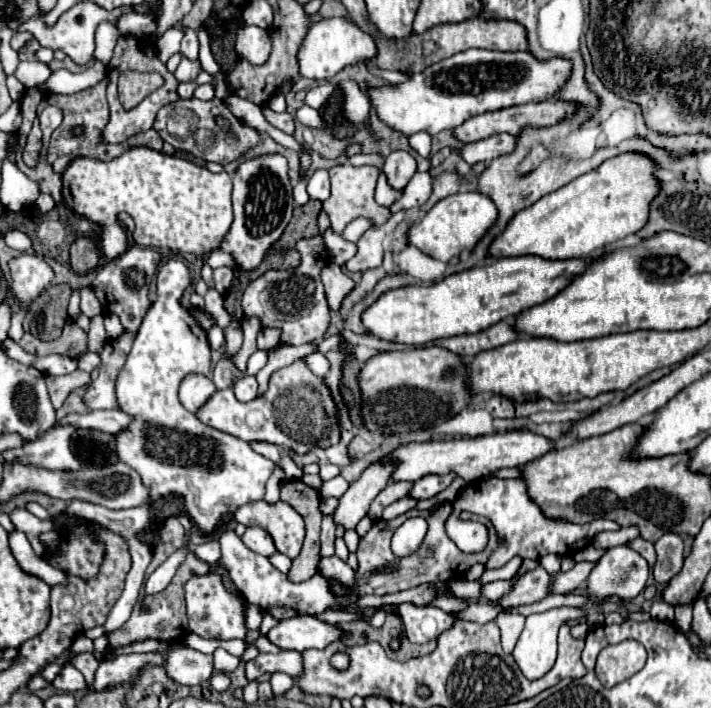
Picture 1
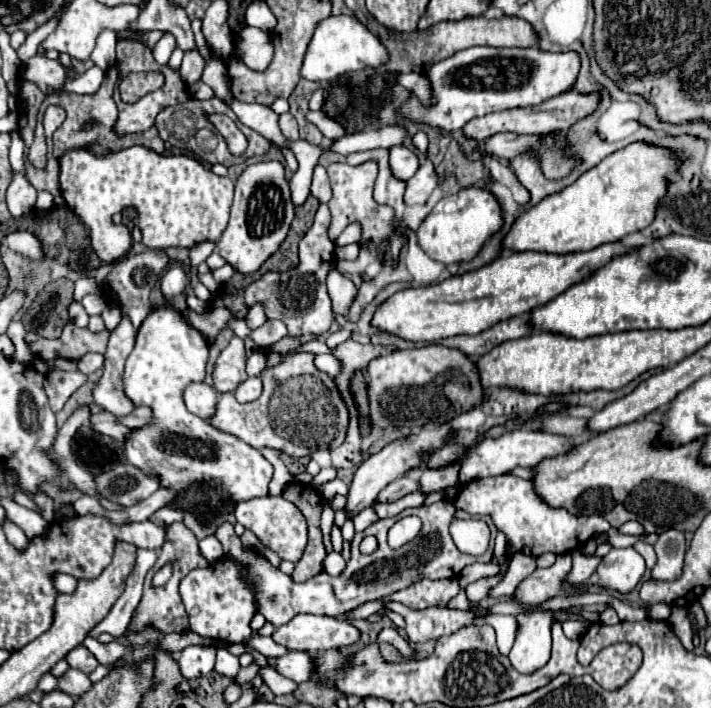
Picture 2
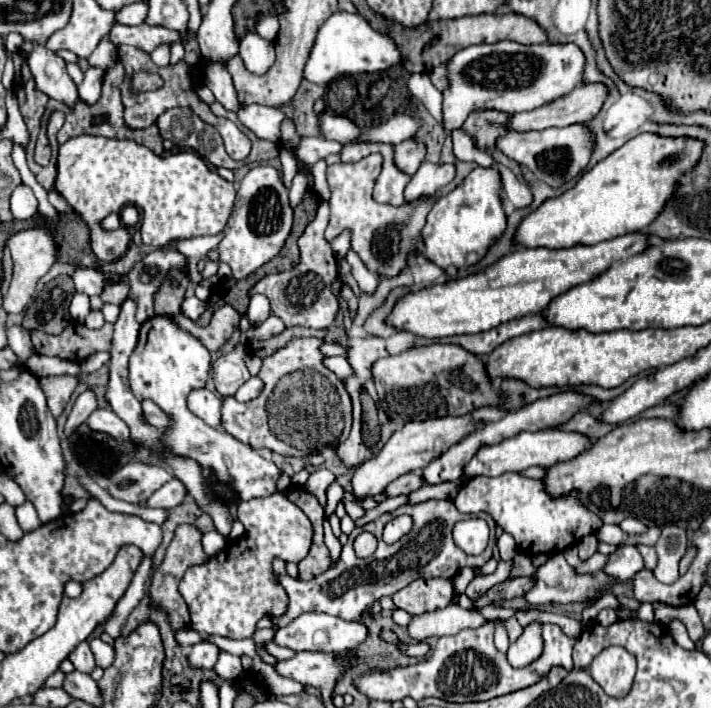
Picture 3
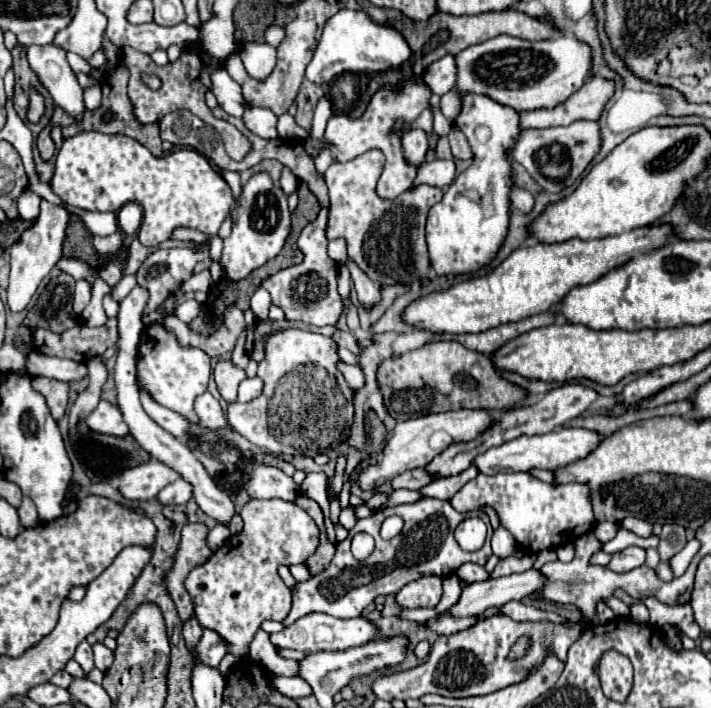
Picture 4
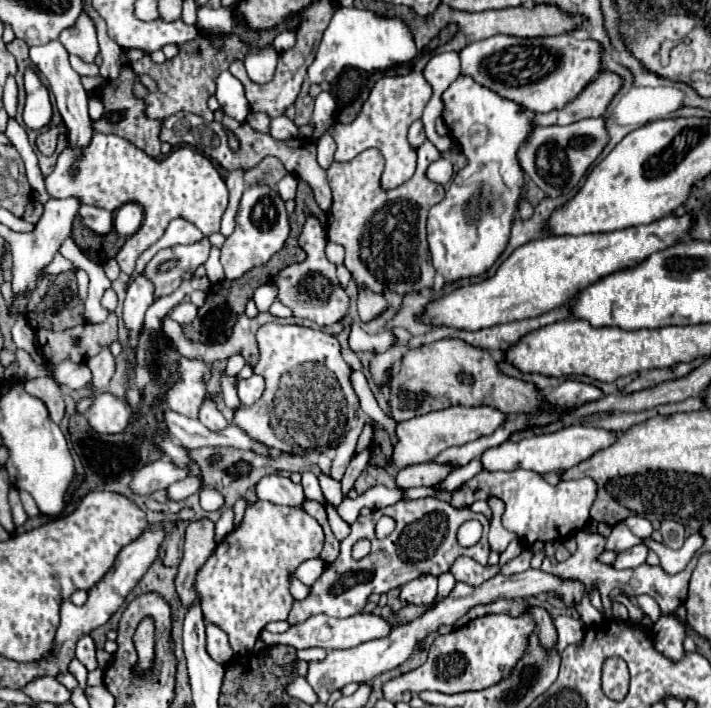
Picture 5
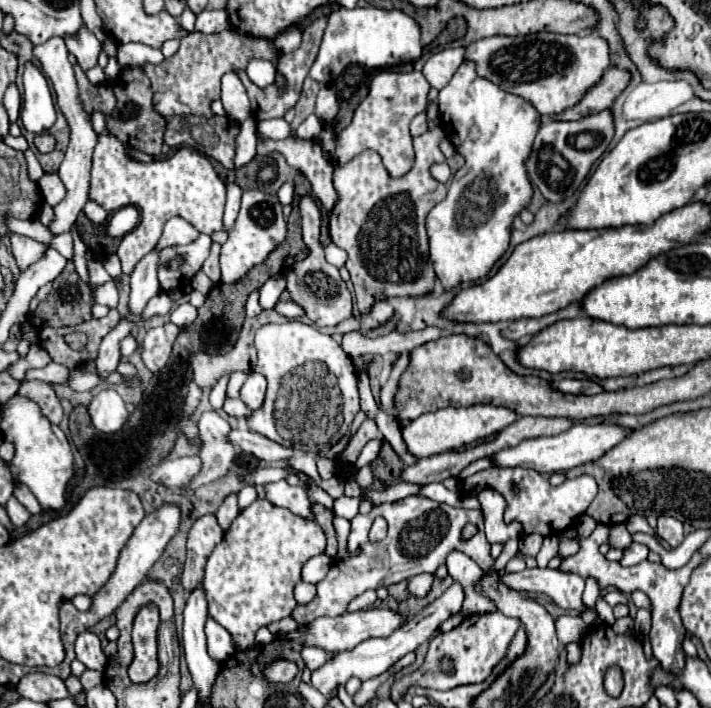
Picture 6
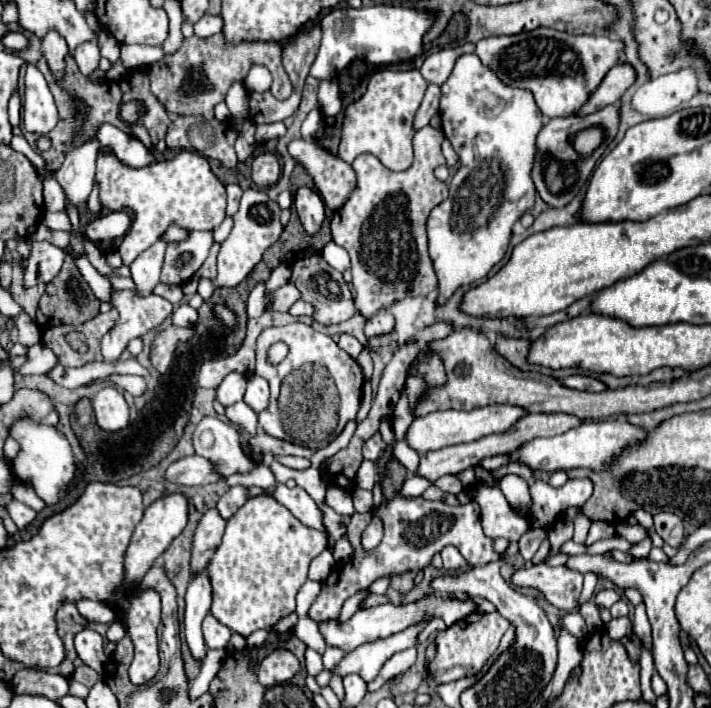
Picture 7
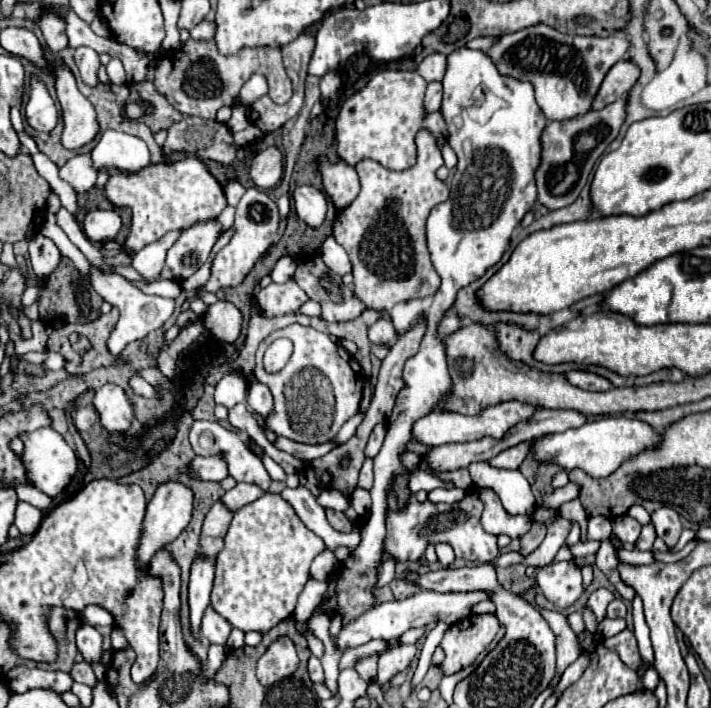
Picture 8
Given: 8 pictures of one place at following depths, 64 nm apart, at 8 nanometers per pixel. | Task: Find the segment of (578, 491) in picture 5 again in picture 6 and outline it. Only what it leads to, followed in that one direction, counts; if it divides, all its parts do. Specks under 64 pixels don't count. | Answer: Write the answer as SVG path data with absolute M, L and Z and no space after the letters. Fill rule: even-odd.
M520 466L488 468L488 470L482 470L462 482L462 492L468 496L476 496L484 488L494 488L506 498L506 502L508 502L508 508L504 514L506 522L516 520L524 526L526 534L536 532L542 536L550 536L550 534L562 532L564 528L572 526L576 522L576 518L586 512L588 504L594 500L596 490L598 490L596 480L592 476L580 476L574 480L566 480L560 486L550 486L550 482L544 476L540 476L538 472L534 472L530 468L520 468ZM512 484L518 484L520 490L512 492Z

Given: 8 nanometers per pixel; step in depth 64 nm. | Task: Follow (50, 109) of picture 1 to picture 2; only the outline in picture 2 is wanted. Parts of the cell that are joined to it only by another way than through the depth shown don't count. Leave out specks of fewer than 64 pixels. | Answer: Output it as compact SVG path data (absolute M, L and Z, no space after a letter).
M50 106L46 110L46 114L44 114L44 130L46 130L48 144L52 144L52 134L64 122L64 118L66 118L66 112L62 108L58 108L58 106Z

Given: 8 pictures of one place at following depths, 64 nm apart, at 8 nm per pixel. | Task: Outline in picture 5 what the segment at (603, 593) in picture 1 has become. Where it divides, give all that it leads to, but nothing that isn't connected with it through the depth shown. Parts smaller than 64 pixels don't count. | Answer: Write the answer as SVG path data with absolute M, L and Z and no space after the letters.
M644 544L632 546L630 550L620 552L620 556L616 558L614 566L616 568L636 568L636 566L640 566L640 564L646 562L646 554L648 554L648 548Z

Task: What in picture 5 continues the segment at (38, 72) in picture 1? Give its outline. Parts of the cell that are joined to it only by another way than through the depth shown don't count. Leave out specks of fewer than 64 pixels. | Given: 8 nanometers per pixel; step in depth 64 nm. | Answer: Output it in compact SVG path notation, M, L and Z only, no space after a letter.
M52 40L50 44L44 46L34 46L30 48L30 60L34 62L34 66L38 68L38 72L48 80L50 90L56 98L56 108L62 114L62 120L68 128L68 140L70 140L70 148L74 150L84 150L88 148L92 136L94 136L94 128L92 128L92 120L88 116L88 92L84 90L78 72L70 66L68 62L68 52L62 46L60 40Z

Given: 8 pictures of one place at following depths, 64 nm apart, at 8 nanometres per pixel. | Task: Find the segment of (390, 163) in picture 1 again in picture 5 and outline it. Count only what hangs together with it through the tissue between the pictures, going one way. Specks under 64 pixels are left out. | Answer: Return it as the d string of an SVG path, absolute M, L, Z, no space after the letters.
M414 120L412 126L410 126L410 132L408 132L408 140L410 140L412 148L418 148L418 144L422 144L424 138L426 138L426 134L424 134L422 120Z

